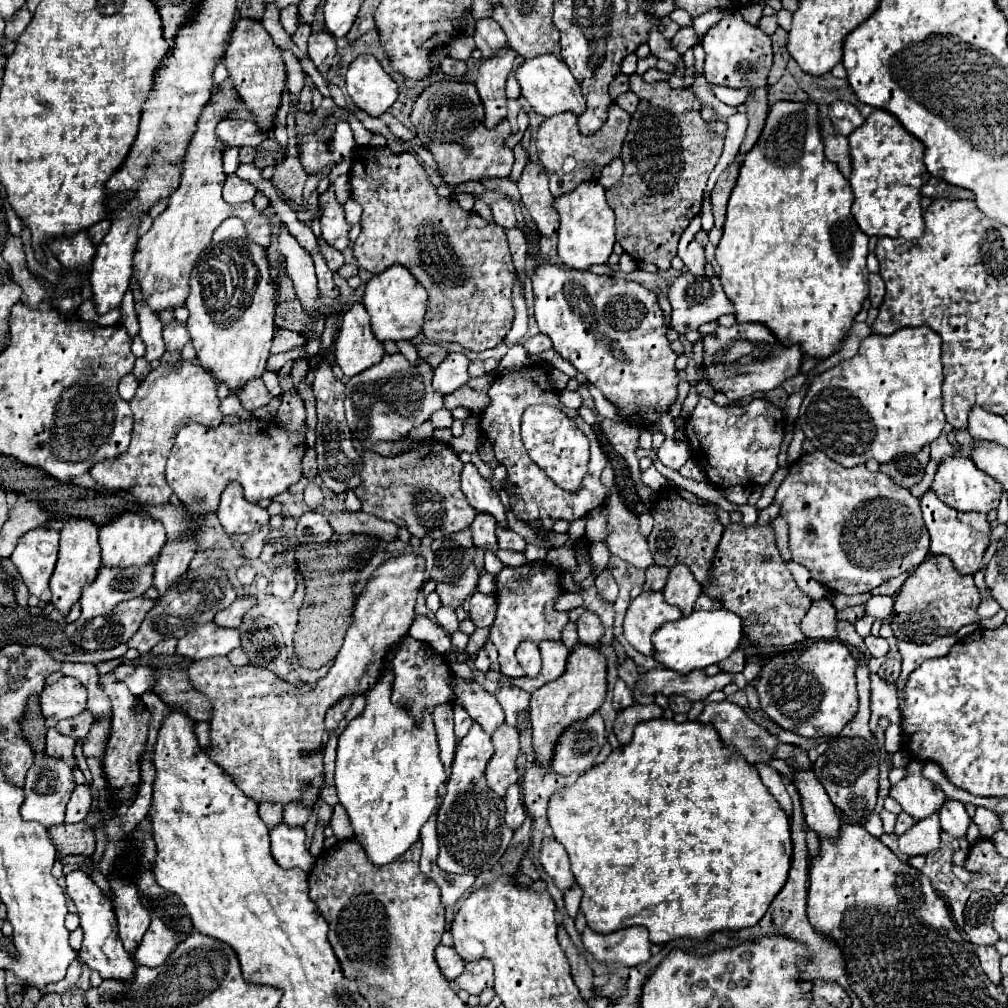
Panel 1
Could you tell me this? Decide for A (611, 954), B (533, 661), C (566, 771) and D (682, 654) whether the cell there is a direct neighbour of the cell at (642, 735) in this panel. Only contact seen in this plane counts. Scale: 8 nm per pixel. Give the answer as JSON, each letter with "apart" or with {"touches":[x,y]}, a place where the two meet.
{"A":{"touches":[621,929]},"B":"apart","C":{"touches":[580,774]},"D":"apart"}

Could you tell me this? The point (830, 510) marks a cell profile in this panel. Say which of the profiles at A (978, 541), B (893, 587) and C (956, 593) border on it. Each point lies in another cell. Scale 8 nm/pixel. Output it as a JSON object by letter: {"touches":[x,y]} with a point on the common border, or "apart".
{"A":{"touches":[924,526]},"B":{"touches":[892,577]},"C":{"touches":[921,561]}}

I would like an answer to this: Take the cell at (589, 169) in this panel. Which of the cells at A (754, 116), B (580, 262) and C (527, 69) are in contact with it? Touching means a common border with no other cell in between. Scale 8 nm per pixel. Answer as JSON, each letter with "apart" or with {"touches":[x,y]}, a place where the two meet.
{"A":"apart","B":{"touches":[574,187]},"C":{"touches":[562,112]}}

